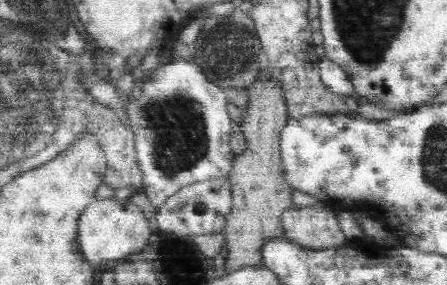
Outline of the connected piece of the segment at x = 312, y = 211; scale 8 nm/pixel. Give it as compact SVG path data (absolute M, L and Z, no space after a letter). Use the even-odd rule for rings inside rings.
M325 205L291 207L282 215L283 236L309 248L327 248L346 243L337 216L325 211Z

